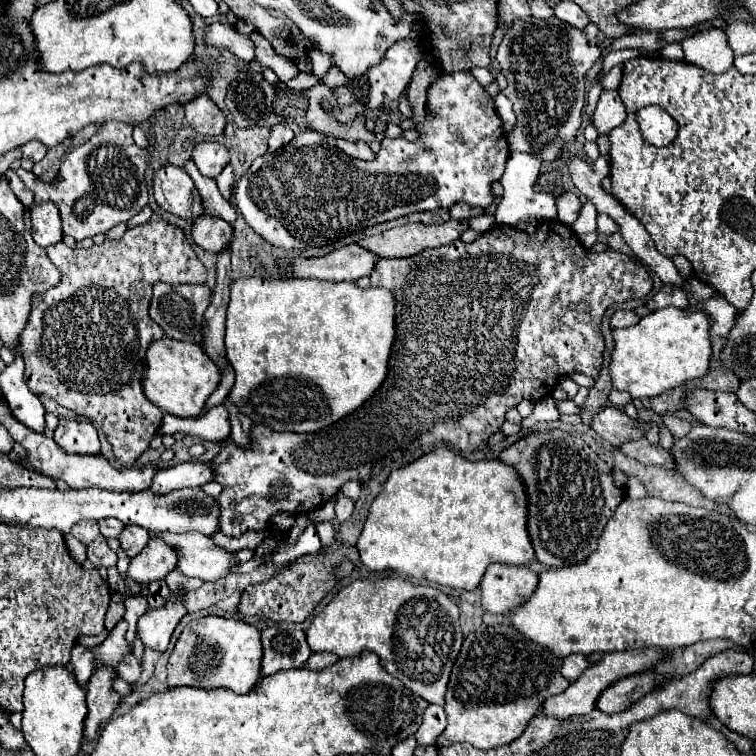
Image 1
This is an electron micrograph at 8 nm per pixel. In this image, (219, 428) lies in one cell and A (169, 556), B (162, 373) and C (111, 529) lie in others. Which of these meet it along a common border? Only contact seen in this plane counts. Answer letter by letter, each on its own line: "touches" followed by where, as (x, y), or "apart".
A: apart
B: touches (196, 417)
C: apart

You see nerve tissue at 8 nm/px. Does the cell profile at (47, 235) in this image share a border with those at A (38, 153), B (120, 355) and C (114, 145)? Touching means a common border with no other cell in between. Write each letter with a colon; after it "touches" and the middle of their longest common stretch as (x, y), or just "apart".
A: apart
B: touches (53, 244)
C: touches (56, 208)

